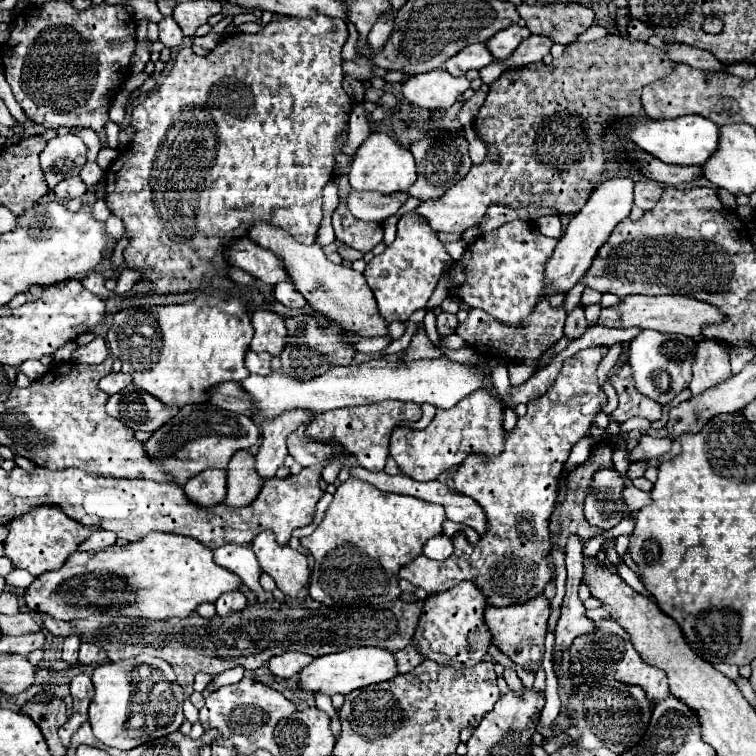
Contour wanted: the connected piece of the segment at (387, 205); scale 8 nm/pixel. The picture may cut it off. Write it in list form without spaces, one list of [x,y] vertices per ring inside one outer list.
[[[352,190],[352,194],[348,196],[348,208],[358,220],[384,222],[386,218],[394,216],[406,200],[408,200],[406,192],[380,194],[380,192]]]

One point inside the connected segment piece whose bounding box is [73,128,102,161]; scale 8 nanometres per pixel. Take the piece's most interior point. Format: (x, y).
(88, 136)

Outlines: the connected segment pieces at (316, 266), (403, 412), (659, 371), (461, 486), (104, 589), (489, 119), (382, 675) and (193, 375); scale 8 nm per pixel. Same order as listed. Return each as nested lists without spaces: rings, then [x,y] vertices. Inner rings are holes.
[[[256,222],[252,230],[248,230],[248,238],[266,250],[272,250],[282,260],[294,288],[310,302],[314,310],[358,336],[386,336],[388,322],[378,314],[374,294],[368,288],[364,274],[342,264],[332,264],[316,242],[312,246],[294,242],[292,234],[272,226],[270,222]]]
[[[378,402],[372,406],[348,406],[340,410],[330,410],[312,416],[310,424],[306,426],[306,436],[326,442],[328,438],[336,438],[348,454],[354,454],[358,458],[358,464],[368,470],[382,470],[388,458],[388,446],[390,446],[390,434],[392,430],[404,422],[404,420],[420,420],[422,410],[416,406],[416,402]]]
[[[642,330],[630,342],[630,368],[634,386],[640,394],[656,400],[660,406],[668,404],[676,394],[688,388],[692,380],[692,362],[698,342],[680,334],[658,334],[658,330]]]
[[[592,346],[564,360],[554,384],[546,394],[528,402],[526,416],[518,418],[514,430],[506,434],[502,454],[492,458],[470,454],[458,466],[454,474],[456,490],[474,498],[488,518],[488,528],[480,542],[470,546],[466,540],[454,540],[454,554],[444,562],[422,560],[420,566],[418,556],[400,568],[400,578],[426,592],[442,592],[460,580],[472,580],[482,588],[488,604],[520,604],[544,590],[554,576],[544,556],[552,548],[548,522],[558,496],[558,476],[572,446],[590,432],[594,416],[608,402],[596,376],[606,352],[606,346]]]
[[[152,532],[144,536],[140,542],[132,542],[126,548],[112,546],[104,552],[74,552],[68,556],[60,570],[46,572],[38,576],[26,588],[26,604],[36,612],[46,612],[58,620],[86,618],[94,610],[108,612],[116,616],[142,616],[152,620],[164,618],[186,618],[192,614],[202,602],[216,602],[224,592],[240,592],[244,582],[230,570],[218,566],[214,562],[214,550],[208,550],[202,542],[196,542],[190,536],[176,536],[168,532]]]
[[[608,34],[600,40],[594,40],[594,42],[572,42],[566,46],[564,54],[560,58],[554,58],[550,64],[544,64],[544,62],[538,62],[538,64],[530,64],[530,66],[524,66],[522,70],[518,72],[506,72],[502,74],[496,82],[490,84],[490,92],[484,100],[484,104],[480,106],[480,112],[474,120],[474,130],[478,134],[478,138],[486,144],[486,148],[494,148],[498,152],[498,158],[496,160],[490,160],[490,158],[484,158],[482,164],[474,164],[470,168],[470,172],[458,182],[454,184],[452,188],[448,188],[448,192],[438,198],[438,200],[428,200],[428,202],[422,202],[418,208],[416,208],[416,214],[424,216],[426,222],[436,230],[436,232],[466,232],[468,228],[472,226],[478,226],[480,220],[484,218],[484,214],[488,212],[488,206],[508,206],[508,208],[554,208],[558,210],[560,216],[574,216],[580,212],[580,208],[584,206],[584,196],[590,194],[594,190],[594,182],[600,180],[600,166],[606,166],[606,152],[602,148],[604,144],[604,130],[606,126],[612,122],[612,120],[622,120],[622,118],[630,118],[630,116],[638,116],[640,110],[642,110],[642,104],[640,104],[640,92],[646,84],[658,80],[658,78],[664,78],[670,68],[672,68],[672,60],[668,60],[664,56],[664,52],[656,46],[650,46],[646,42],[638,42],[638,40],[632,40],[632,38],[622,38],[618,34]],[[584,168],[592,170],[592,174],[584,174]]]
[[[356,646],[342,652],[334,652],[328,656],[316,658],[298,674],[298,684],[302,690],[324,692],[324,694],[348,694],[356,688],[364,688],[370,684],[378,684],[384,680],[392,680],[398,674],[394,652],[378,648],[378,646]]]
[[[196,294],[192,302],[186,304],[146,304],[146,296],[126,298],[124,308],[112,316],[112,326],[108,328],[106,342],[114,358],[122,362],[122,372],[134,378],[140,390],[150,392],[166,406],[186,406],[194,402],[204,402],[206,390],[226,382],[242,382],[250,372],[245,367],[245,356],[252,340],[252,324],[248,316],[248,306],[244,298],[218,298],[212,294]]]

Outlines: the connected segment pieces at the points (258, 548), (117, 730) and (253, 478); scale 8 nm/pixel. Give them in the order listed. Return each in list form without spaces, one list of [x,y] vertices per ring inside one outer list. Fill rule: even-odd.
[[[260,532],[252,540],[252,550],[260,562],[262,572],[270,574],[286,598],[296,598],[300,588],[308,584],[308,558],[290,546],[280,546],[276,534]]]
[[[136,656],[126,662],[100,664],[92,674],[96,694],[90,702],[90,724],[94,736],[114,748],[136,748],[154,738],[166,736],[180,728],[184,714],[184,692],[166,660],[154,656]],[[142,684],[142,690],[138,690]]]
[[[238,450],[230,464],[228,464],[228,494],[226,494],[226,504],[228,506],[246,506],[250,504],[264,480],[260,474],[256,474],[256,460],[250,450]]]

